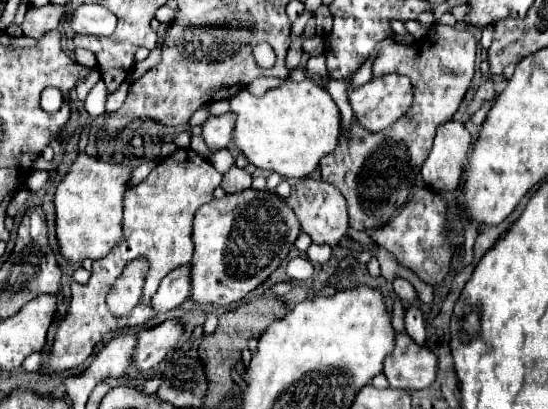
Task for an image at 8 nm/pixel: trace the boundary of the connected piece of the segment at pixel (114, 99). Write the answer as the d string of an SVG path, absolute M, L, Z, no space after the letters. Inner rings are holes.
M123 83L115 93L111 93L107 97L107 111L117 111L121 107L121 103L125 101L127 97L127 89L129 89L129 83Z

